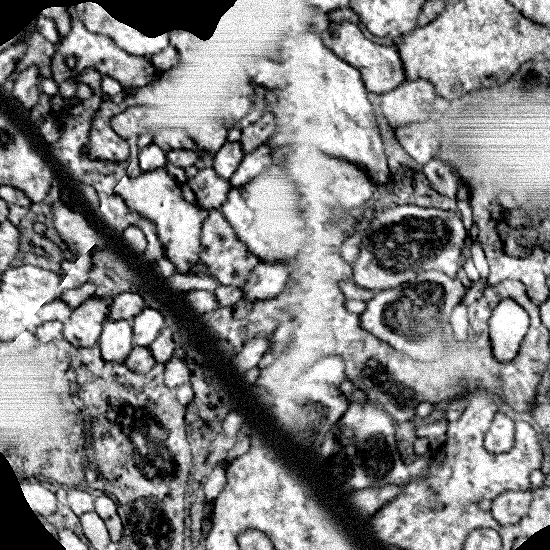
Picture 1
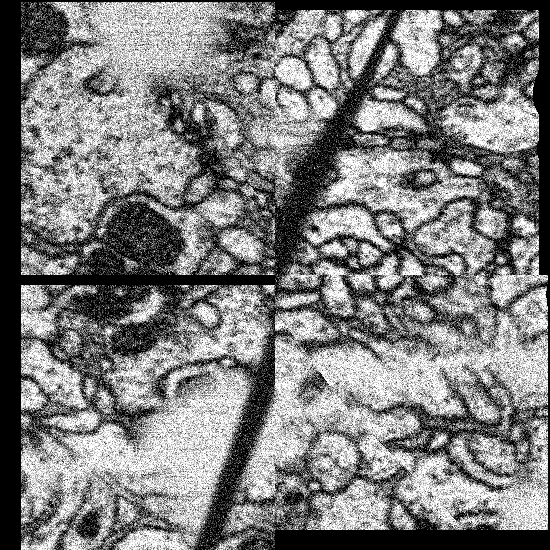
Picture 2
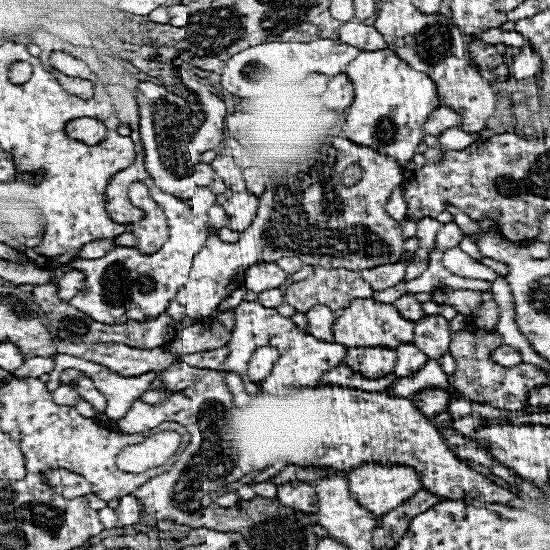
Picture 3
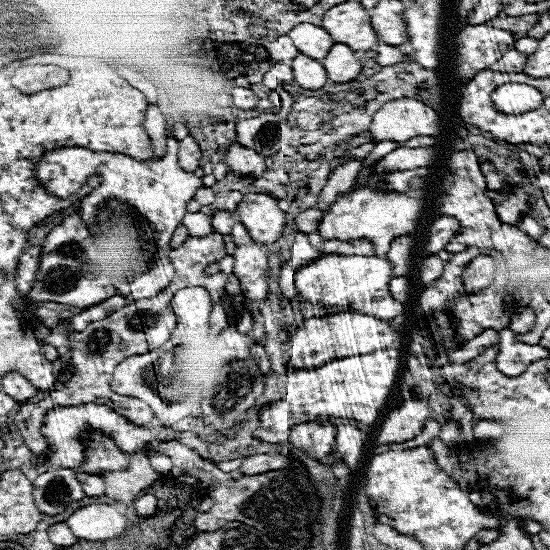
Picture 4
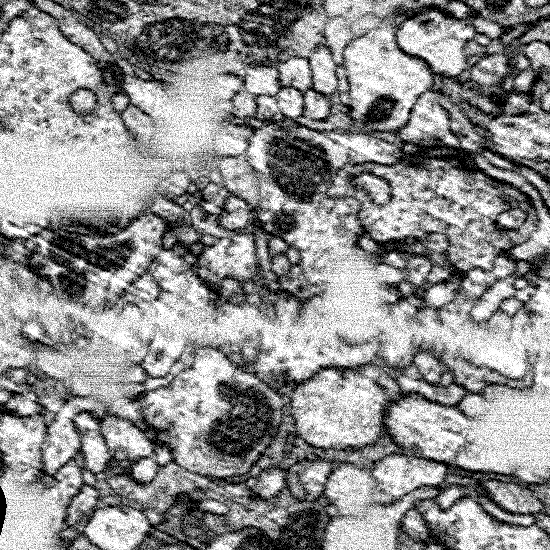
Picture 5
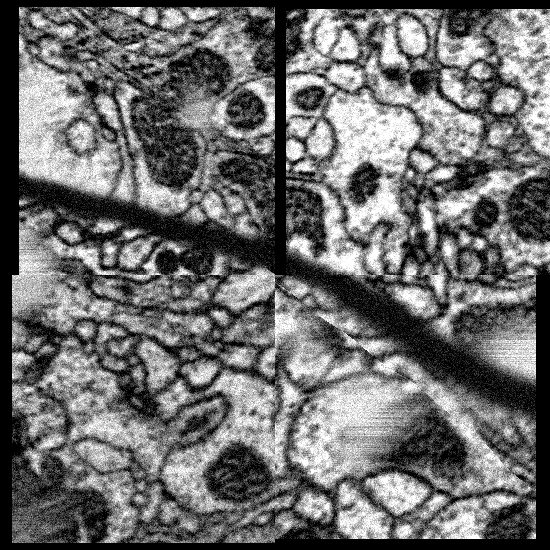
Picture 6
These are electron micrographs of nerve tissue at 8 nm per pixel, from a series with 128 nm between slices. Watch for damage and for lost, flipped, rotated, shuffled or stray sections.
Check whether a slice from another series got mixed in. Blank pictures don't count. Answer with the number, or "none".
none

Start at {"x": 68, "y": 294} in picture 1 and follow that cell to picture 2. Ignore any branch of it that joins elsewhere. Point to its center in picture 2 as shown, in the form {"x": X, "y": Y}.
{"x": 341, "y": 50}

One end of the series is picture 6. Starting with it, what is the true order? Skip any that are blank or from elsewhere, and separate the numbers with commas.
6, 3, 5, 2, 1, 4

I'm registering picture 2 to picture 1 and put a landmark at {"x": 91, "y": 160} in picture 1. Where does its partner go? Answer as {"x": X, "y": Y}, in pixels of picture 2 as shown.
{"x": 439, "y": 218}

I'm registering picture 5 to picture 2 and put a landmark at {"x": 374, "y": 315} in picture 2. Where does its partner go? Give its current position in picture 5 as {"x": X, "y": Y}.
{"x": 429, "y": 354}

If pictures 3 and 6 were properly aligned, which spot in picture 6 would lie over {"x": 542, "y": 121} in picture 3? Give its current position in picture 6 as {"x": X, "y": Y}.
{"x": 526, "y": 151}

